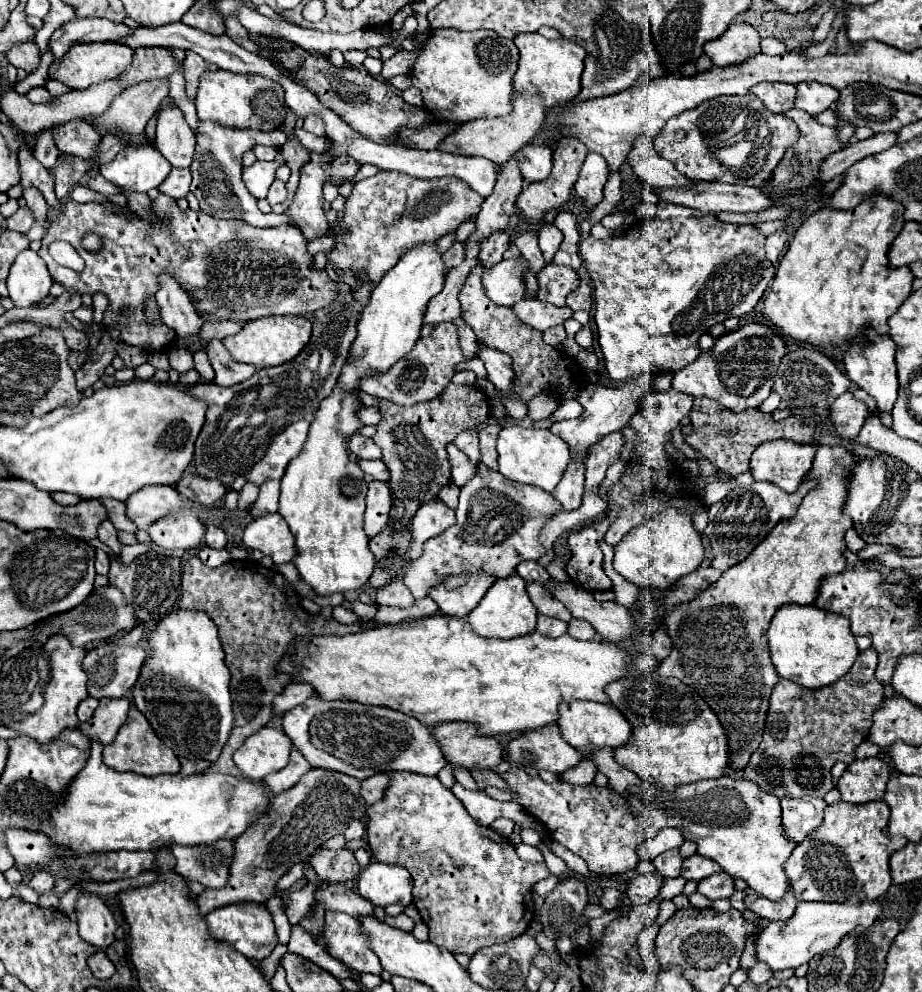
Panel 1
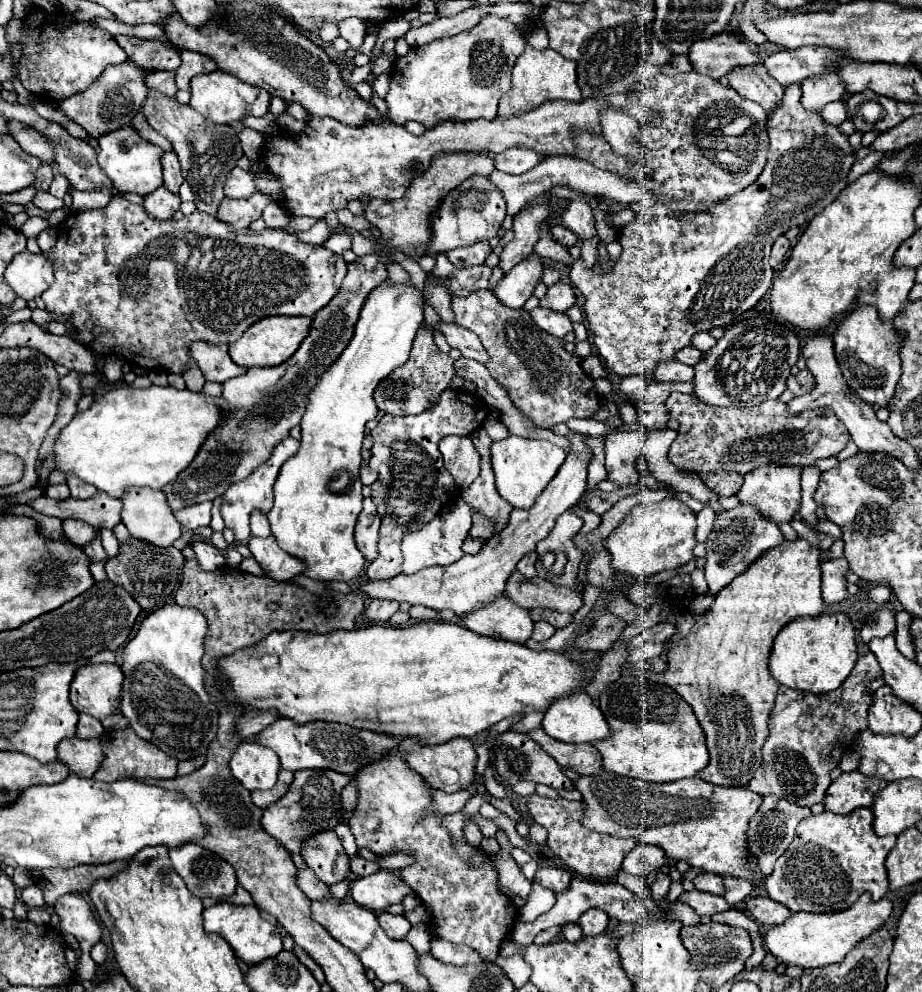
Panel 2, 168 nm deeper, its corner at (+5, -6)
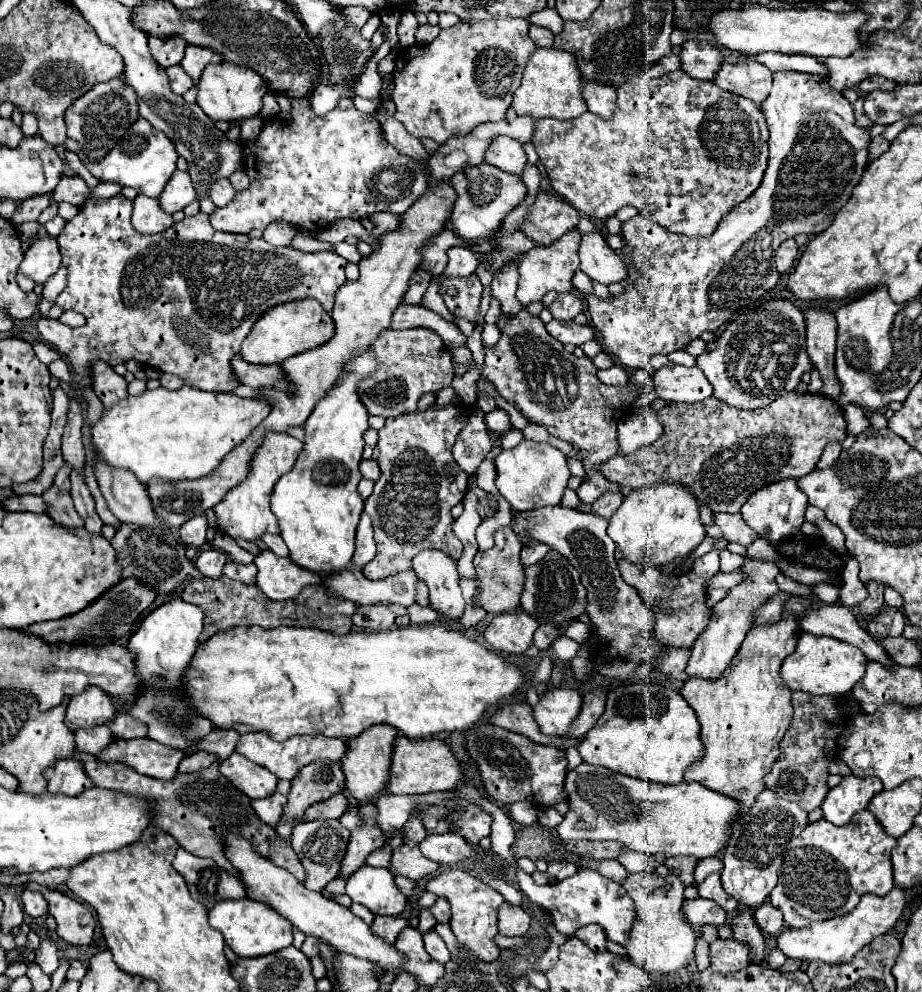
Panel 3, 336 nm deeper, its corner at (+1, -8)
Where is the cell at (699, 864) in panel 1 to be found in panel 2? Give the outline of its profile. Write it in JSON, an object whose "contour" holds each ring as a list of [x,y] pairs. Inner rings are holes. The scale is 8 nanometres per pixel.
{"contour":[[[708,872],[698,874],[694,878],[694,886],[700,892],[710,892],[710,894],[720,894],[720,896],[724,896],[724,892],[726,892],[726,888],[722,884],[722,878],[718,874],[708,874]]]}

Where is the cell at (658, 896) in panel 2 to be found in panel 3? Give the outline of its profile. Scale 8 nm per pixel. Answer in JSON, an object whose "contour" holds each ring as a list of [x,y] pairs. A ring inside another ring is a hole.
{"contour":[[[630,874],[622,886],[628,890],[628,896],[636,904],[636,924],[630,932],[628,942],[624,948],[632,962],[646,972],[678,972],[688,968],[694,962],[694,948],[696,948],[696,934],[692,924],[684,920],[682,902],[684,902],[684,884],[678,876],[658,876],[650,874]]]}

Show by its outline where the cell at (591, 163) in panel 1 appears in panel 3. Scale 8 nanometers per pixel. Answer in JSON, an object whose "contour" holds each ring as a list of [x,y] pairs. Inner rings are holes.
{"contour":[[[598,232],[582,234],[580,242],[580,268],[600,284],[612,284],[626,278],[626,264],[620,256],[606,244]]]}

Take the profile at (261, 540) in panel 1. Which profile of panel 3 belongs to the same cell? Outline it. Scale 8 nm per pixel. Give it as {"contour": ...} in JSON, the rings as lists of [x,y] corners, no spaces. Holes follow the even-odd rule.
{"contour":[[[262,550],[254,564],[258,566],[258,582],[256,586],[272,600],[290,600],[300,594],[304,586],[320,584],[322,576],[316,572],[308,572],[298,564],[292,564],[288,556],[276,556],[272,550]]]}

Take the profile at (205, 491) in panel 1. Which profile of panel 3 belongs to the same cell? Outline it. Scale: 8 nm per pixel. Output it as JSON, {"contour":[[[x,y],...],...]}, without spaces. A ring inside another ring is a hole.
{"contour":[[[204,514],[190,518],[182,528],[180,528],[180,538],[188,546],[202,546],[206,542],[206,530],[208,530],[208,518]]]}

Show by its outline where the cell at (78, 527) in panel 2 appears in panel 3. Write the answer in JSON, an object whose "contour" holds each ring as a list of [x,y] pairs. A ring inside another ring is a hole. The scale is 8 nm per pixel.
{"contour":[[[52,486],[50,492],[42,494],[42,498],[50,506],[48,516],[52,516],[58,524],[62,524],[66,528],[82,528],[84,526],[84,520],[74,510],[74,504],[72,504],[72,498],[68,492],[60,492],[56,486]]]}

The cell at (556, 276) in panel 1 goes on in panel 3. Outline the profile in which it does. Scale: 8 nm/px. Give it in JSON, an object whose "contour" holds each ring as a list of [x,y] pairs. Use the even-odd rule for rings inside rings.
{"contour":[[[570,292],[558,294],[558,298],[548,306],[552,316],[558,318],[558,320],[564,320],[564,322],[574,320],[582,312],[582,308],[584,308],[582,300],[576,294],[570,294]]]}

